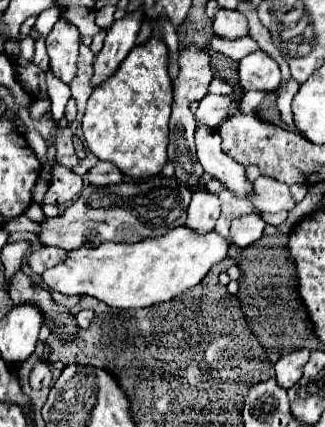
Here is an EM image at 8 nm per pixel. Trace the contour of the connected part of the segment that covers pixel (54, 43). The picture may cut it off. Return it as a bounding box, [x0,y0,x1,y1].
[45,18,81,84]

